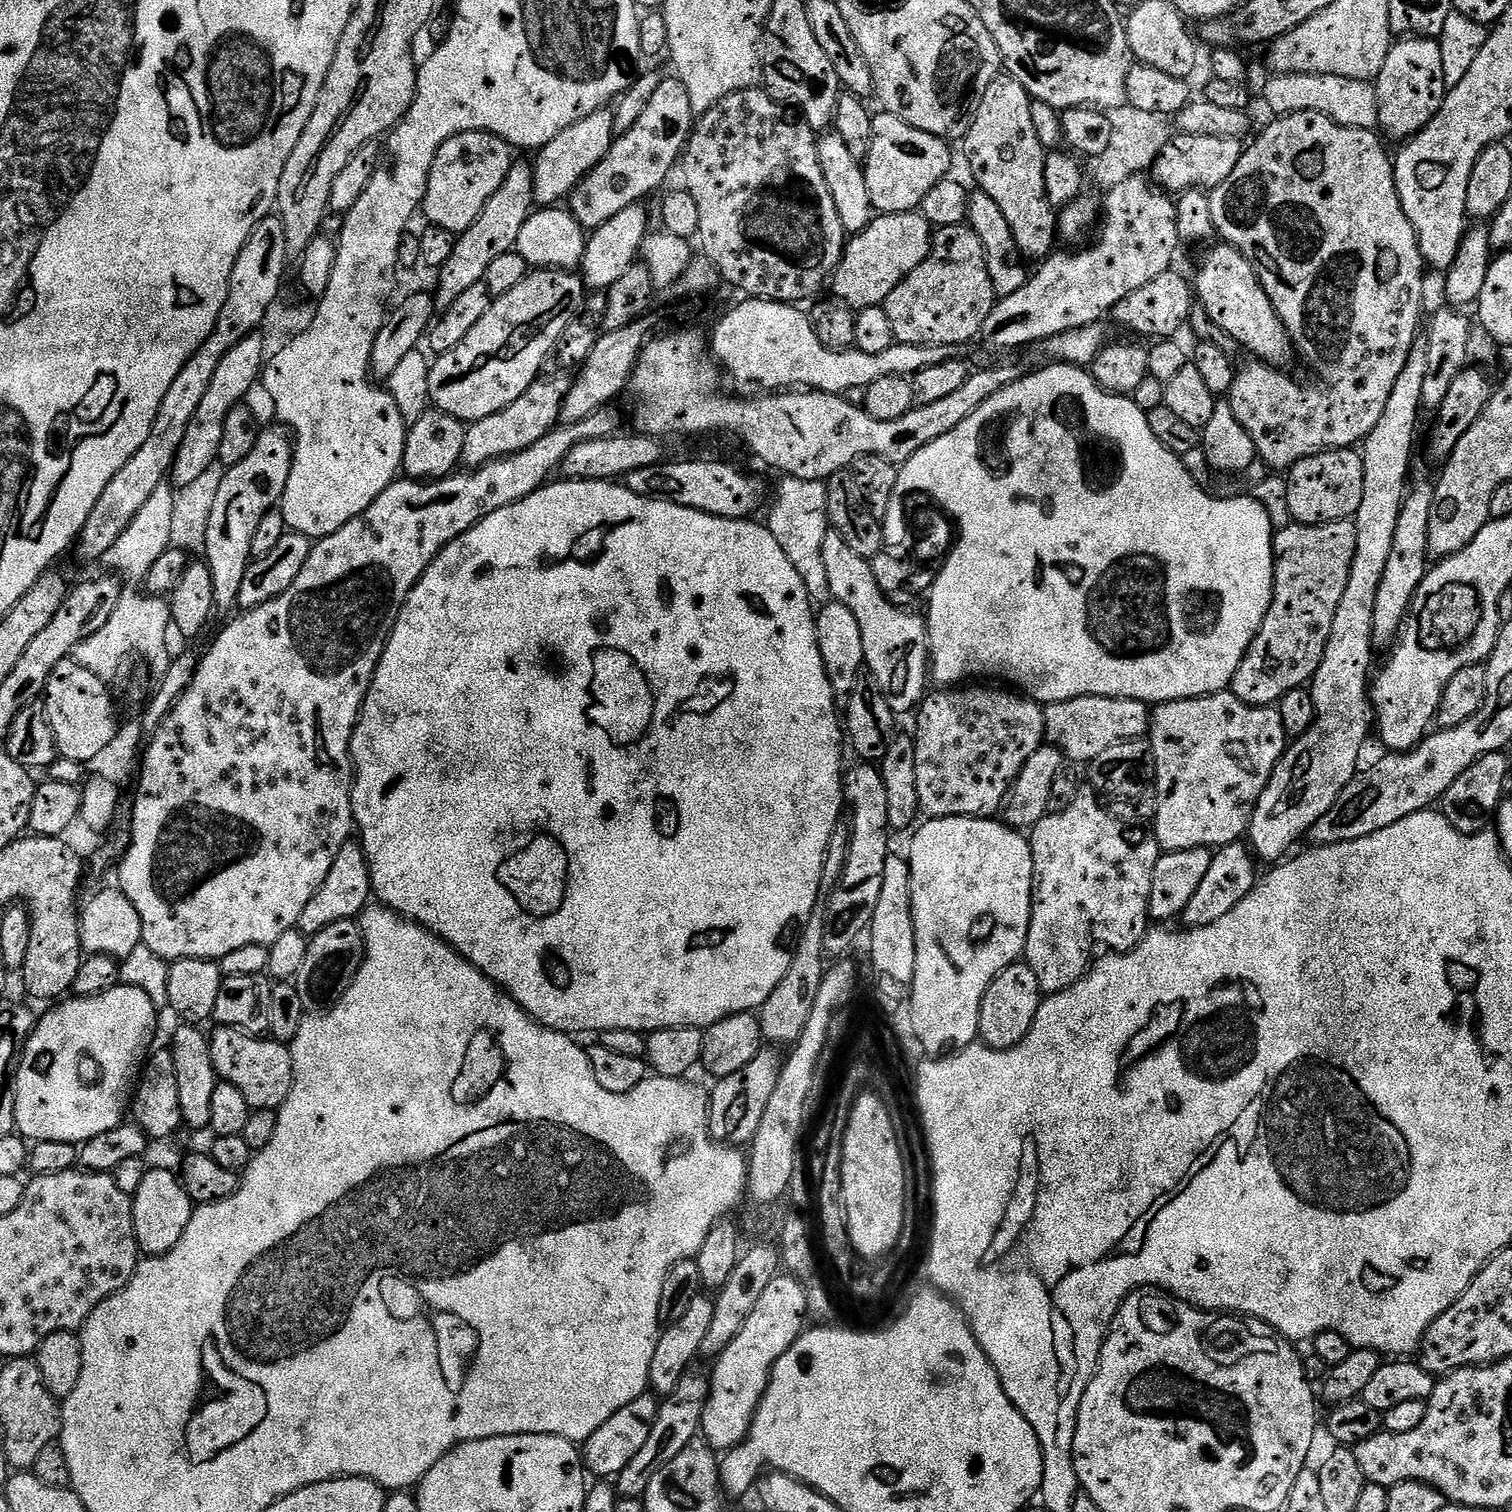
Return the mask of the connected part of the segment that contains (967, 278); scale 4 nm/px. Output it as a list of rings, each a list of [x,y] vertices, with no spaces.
[[[967,223],[936,228],[932,238],[932,248],[928,257],[884,299],[883,309],[886,318],[890,318],[890,330],[897,344],[933,344],[934,346],[961,346],[979,337],[990,310],[997,302],[994,282],[990,282],[990,270],[986,270],[986,254],[978,234]]]

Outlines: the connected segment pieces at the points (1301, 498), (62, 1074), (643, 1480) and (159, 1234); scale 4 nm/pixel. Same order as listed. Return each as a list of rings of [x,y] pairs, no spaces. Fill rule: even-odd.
[[[1337,448],[1302,458],[1292,465],[1286,476],[1293,521],[1298,524],[1333,524],[1336,520],[1355,517],[1358,506],[1362,506],[1363,477],[1363,455],[1352,448]]]
[[[121,983],[97,996],[61,999],[52,1007],[56,1006],[37,1019],[16,1065],[15,1131],[32,1142],[45,1140],[79,1146],[125,1123],[134,1089],[150,1055],[148,1047],[156,1036],[158,1009],[143,990]]]
[[[696,1370],[689,1371],[687,1376],[674,1386],[674,1390],[669,1396],[663,1397],[658,1418],[654,1418],[654,1426],[650,1430],[650,1439],[642,1445],[642,1450],[634,1454],[630,1466],[622,1470],[614,1478],[614,1487],[617,1497],[626,1500],[638,1500],[646,1494],[646,1486],[654,1479],[654,1474],[666,1466],[666,1462],[674,1462],[686,1446],[690,1446],[692,1440],[697,1439],[700,1432],[700,1423],[702,1422],[702,1410],[706,1410],[708,1401],[708,1382],[707,1375],[699,1376]]]
[[[152,1166],[149,1167],[146,1178],[142,1178],[142,1186],[138,1186],[132,1197],[132,1213],[136,1243],[141,1253],[146,1256],[160,1256],[172,1249],[185,1232],[194,1215],[194,1201],[189,1198],[175,1171],[167,1172],[164,1168]]]

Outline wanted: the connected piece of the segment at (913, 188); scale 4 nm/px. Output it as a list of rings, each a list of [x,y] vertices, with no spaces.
[[[880,110],[873,115],[874,138],[870,142],[868,157],[862,162],[866,174],[866,190],[870,190],[870,202],[877,213],[887,214],[889,212],[915,212],[919,209],[920,203],[942,182],[951,172],[952,152],[949,141],[926,134],[898,118],[894,114]]]

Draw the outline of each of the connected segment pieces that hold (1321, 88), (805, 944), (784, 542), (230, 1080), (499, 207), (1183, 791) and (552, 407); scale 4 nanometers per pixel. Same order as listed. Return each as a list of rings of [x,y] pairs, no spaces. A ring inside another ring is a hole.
[[[1277,73],[1264,86],[1264,100],[1277,117],[1290,113],[1320,112],[1339,125],[1371,131],[1379,125],[1375,87],[1363,80],[1340,75],[1296,75]]]
[[[818,906],[812,911],[812,917],[803,921],[802,927],[799,929],[790,970],[786,970],[786,978],[782,978],[782,982],[778,982],[774,994],[770,994],[770,998],[766,998],[766,1002],[758,1010],[760,1029],[769,1045],[795,1045],[802,1030],[806,1030],[806,1021],[810,1018],[810,1010],[814,1010],[814,1002],[818,998],[818,986],[822,986],[822,978],[826,971],[826,957],[822,946],[823,929],[824,908]]]
[[[784,476],[777,486],[776,501],[768,512],[766,526],[778,538],[778,546],[798,570],[813,605],[823,606],[832,600],[830,581],[826,579],[826,566],[822,563],[822,542],[830,530],[828,523],[828,486],[823,480],[803,480]]]
[[[216,1026],[213,1029],[208,1036],[208,1045],[217,1077],[225,1084],[238,1086],[238,1091],[242,1098],[246,1098],[249,1108],[280,1109],[292,1089],[291,1047],[238,1028]]]
[[[513,163],[510,174],[506,174],[506,182],[502,182],[502,186],[494,190],[494,198],[490,198],[490,202],[482,206],[482,214],[474,218],[474,222],[465,232],[456,236],[454,251],[438,270],[440,281],[436,284],[436,292],[434,291],[437,309],[443,310],[454,306],[455,300],[463,292],[470,290],[470,286],[483,281],[490,262],[494,262],[498,254],[506,254],[515,249],[518,234],[521,233],[522,226],[525,225],[528,216],[533,213],[536,204],[533,171],[531,163]]]
[[[1231,690],[1155,705],[1150,712],[1146,739],[1152,746],[1156,767],[1154,787],[1158,814],[1154,831],[1164,852],[1195,848],[1215,850],[1237,843],[1247,833],[1254,806],[1290,743],[1275,707],[1255,708],[1242,702]]]
[[[544,378],[537,379],[535,384],[531,384],[518,398],[514,398],[510,406],[498,410],[498,414],[490,414],[490,418],[474,420],[467,425],[461,461],[469,469],[474,469],[489,464],[492,460],[501,460],[504,456],[518,454],[534,446],[538,438],[542,438],[557,427],[559,419],[560,406],[555,386],[547,384]]]

